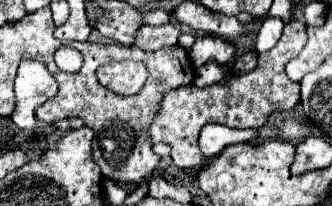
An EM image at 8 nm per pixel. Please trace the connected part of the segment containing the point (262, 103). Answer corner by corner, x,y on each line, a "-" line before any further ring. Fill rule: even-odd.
293,19
285,23
279,43
273,49
259,53
259,65
251,73
232,76
223,84
215,83
203,89
197,85
189,85
189,87
179,87
169,91
163,97
161,109
157,111
149,127
151,141
169,143
173,163
179,169
189,169
203,163
203,155
197,147
197,139
205,123
221,123
235,129
247,129
247,127
257,129
267,123
267,117
273,111
291,109
299,101
299,83
293,83
285,75
285,63
291,61
305,47
305,43
307,43
305,23

